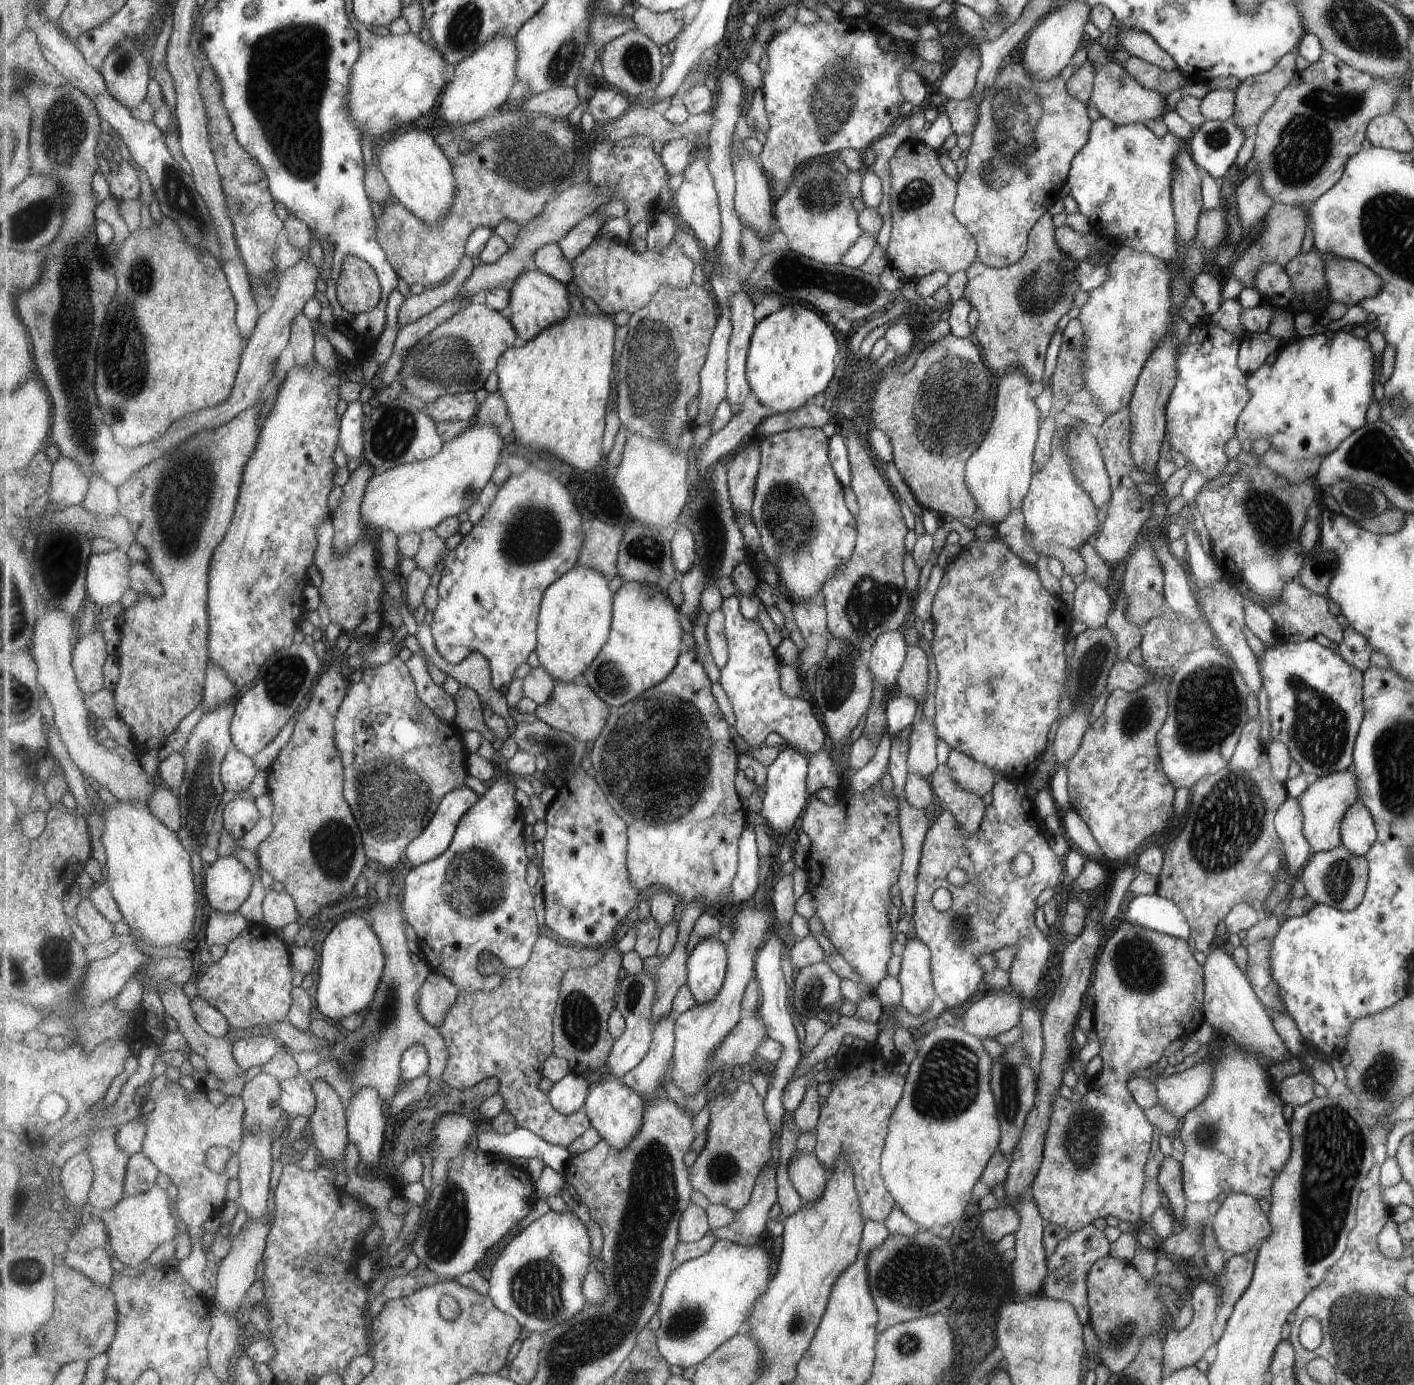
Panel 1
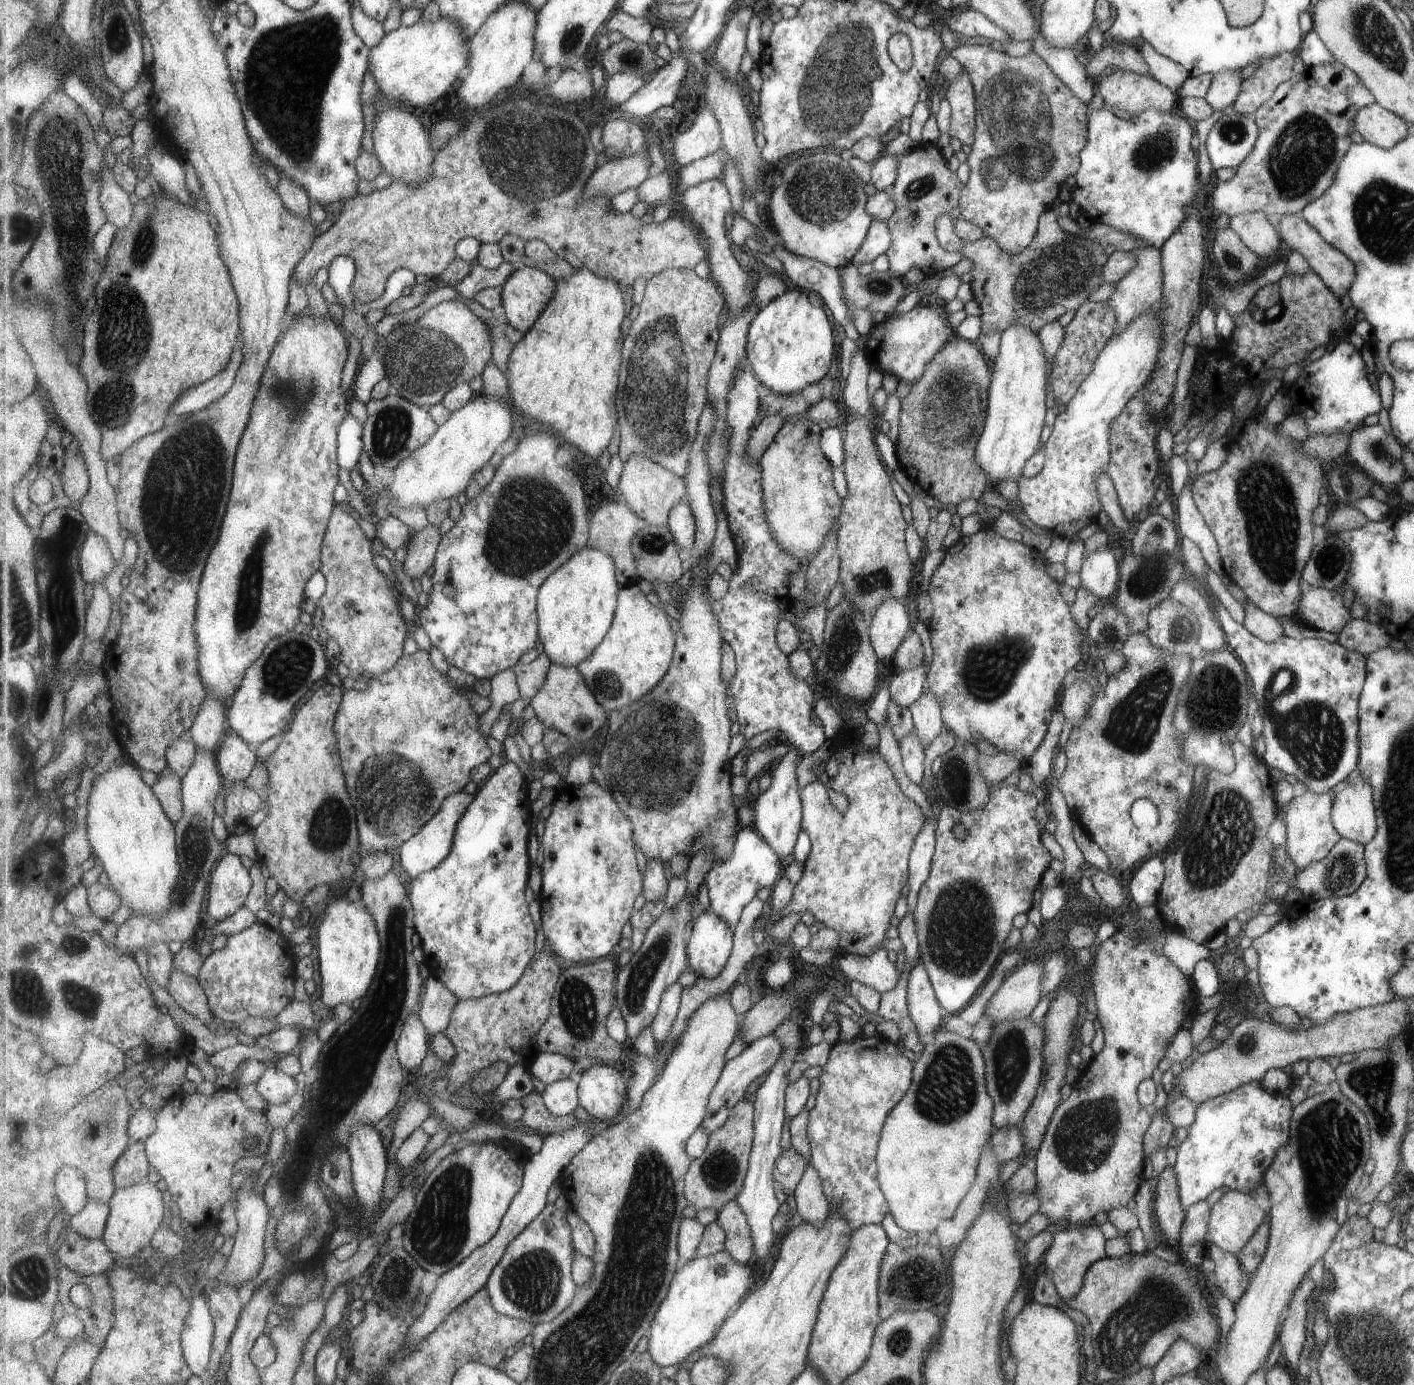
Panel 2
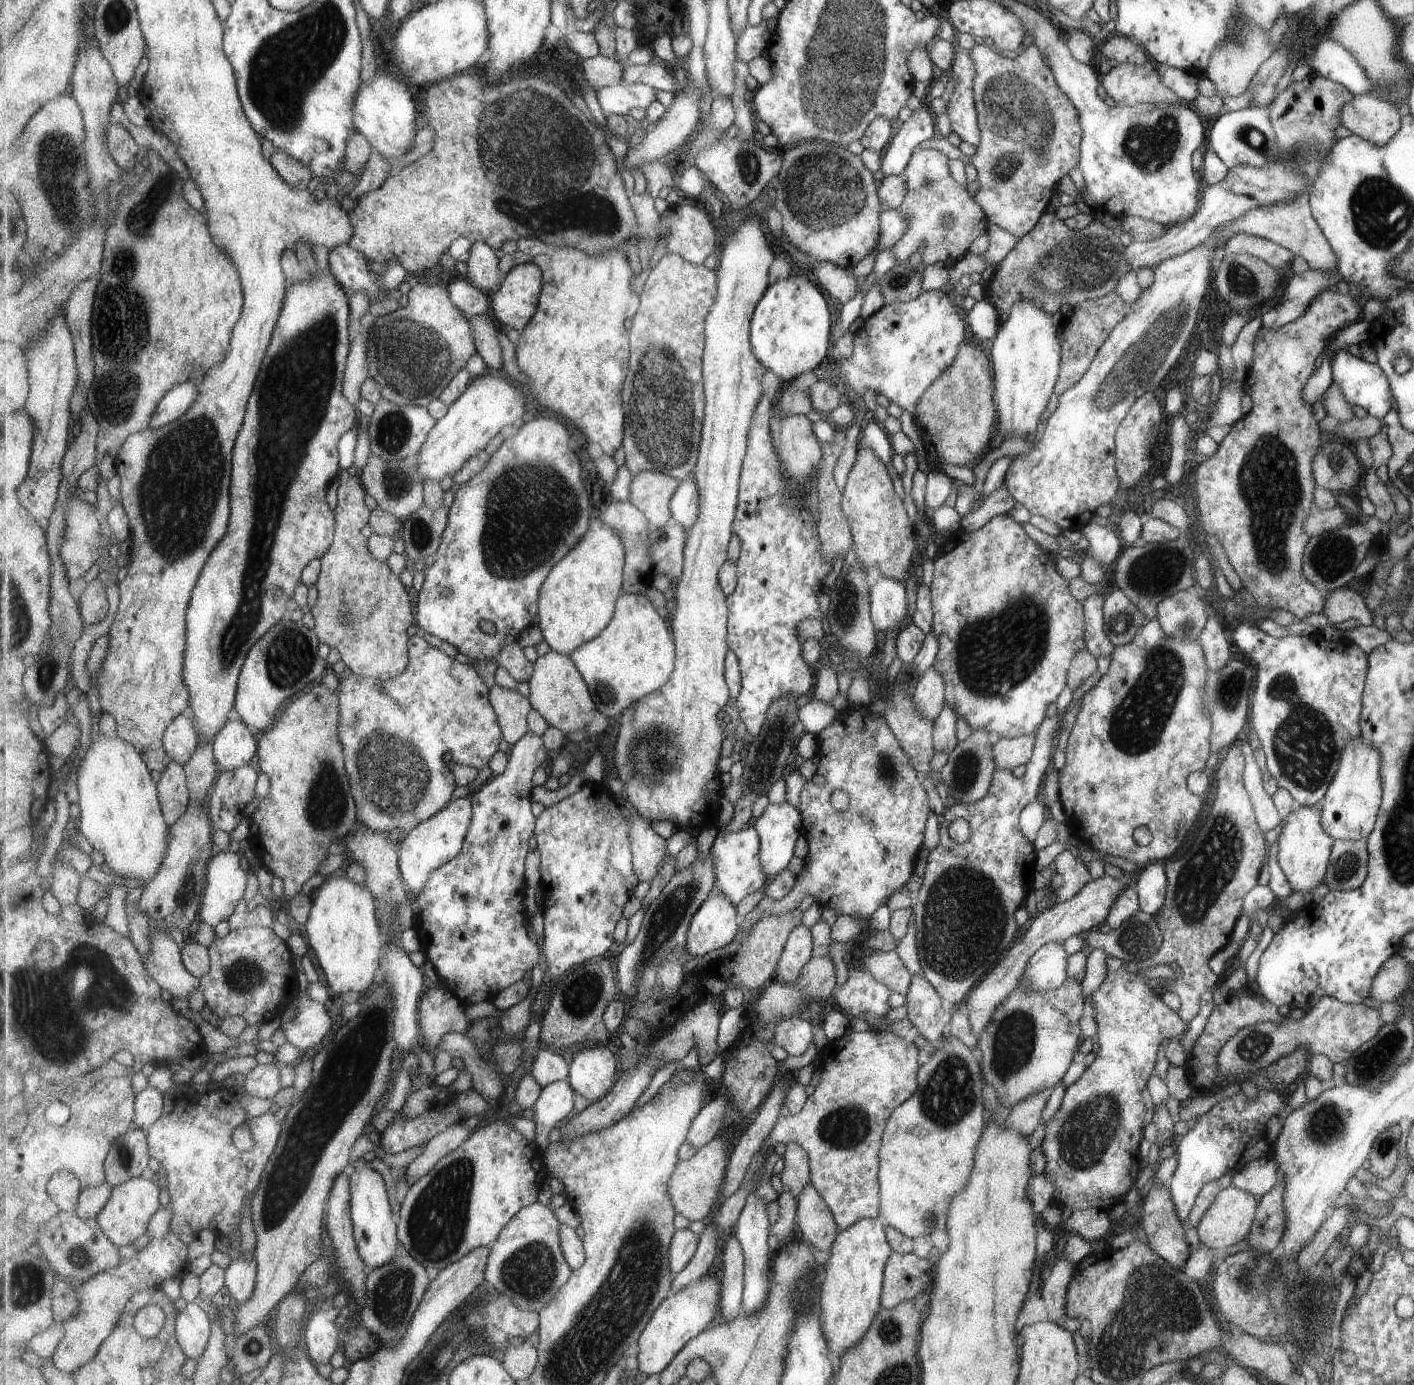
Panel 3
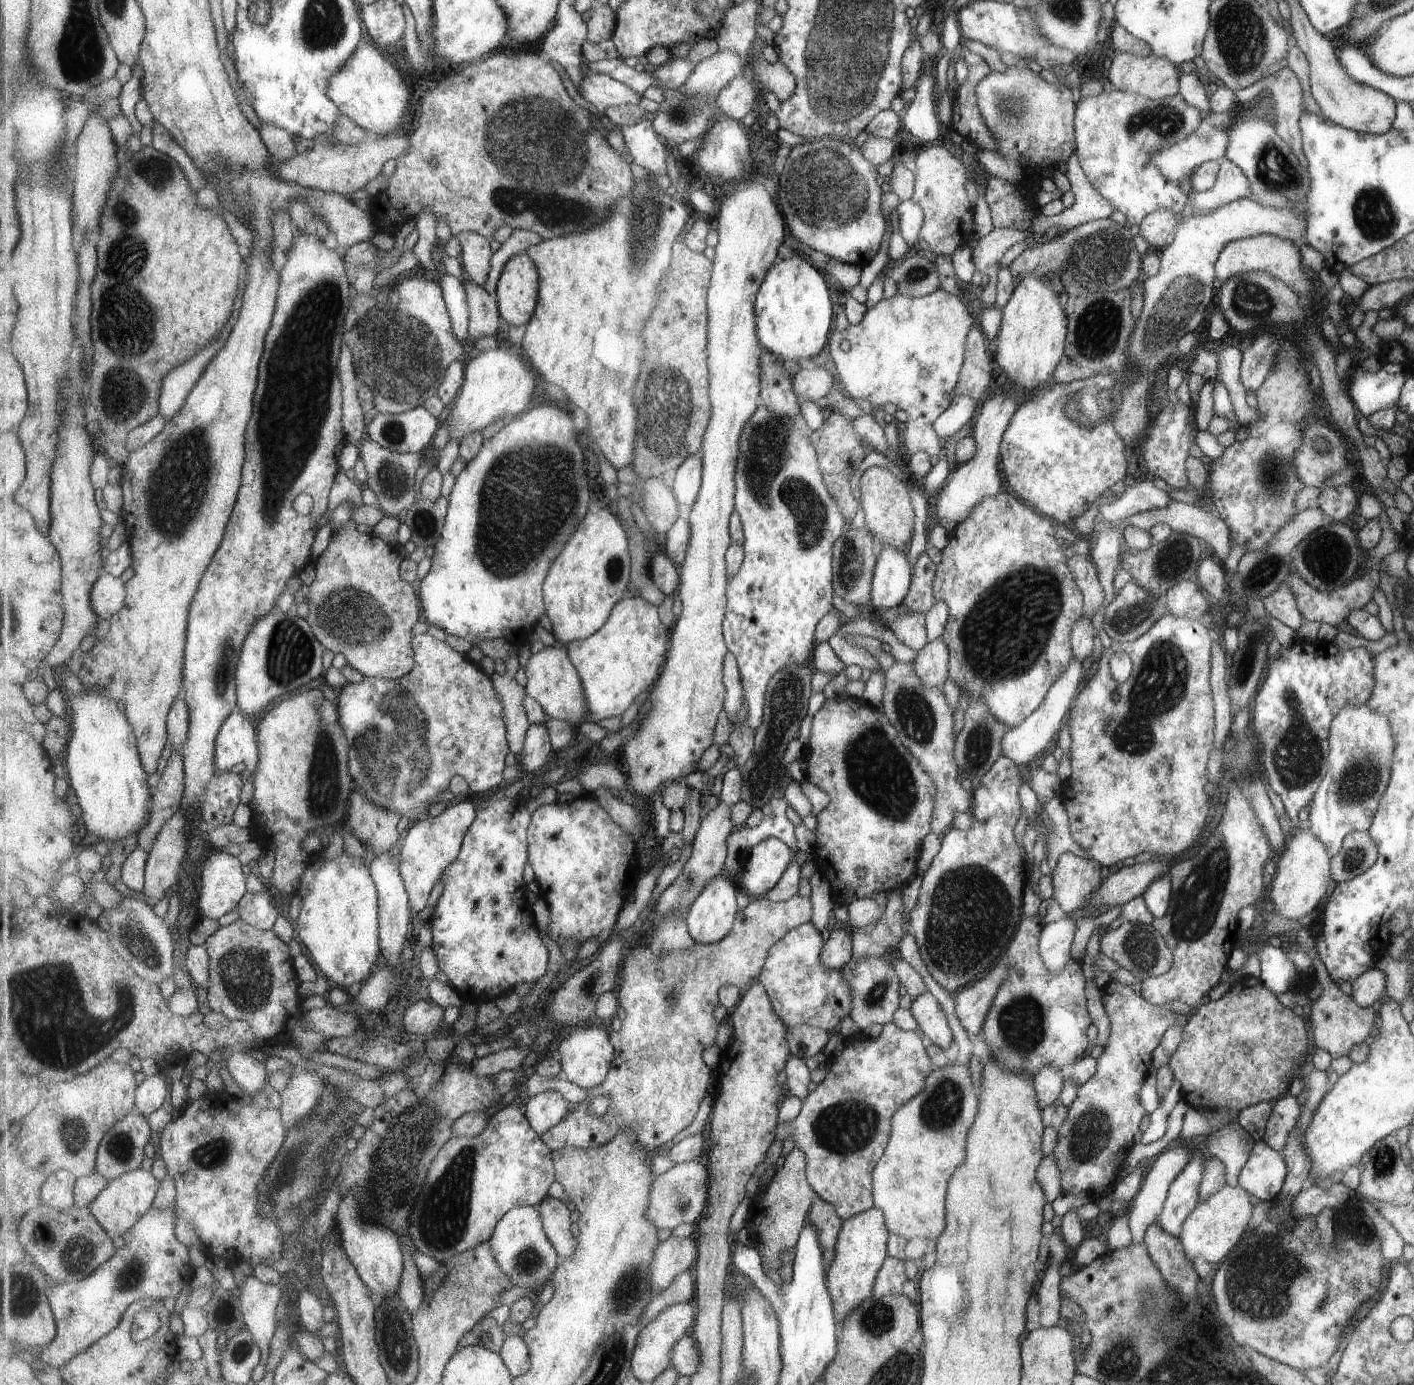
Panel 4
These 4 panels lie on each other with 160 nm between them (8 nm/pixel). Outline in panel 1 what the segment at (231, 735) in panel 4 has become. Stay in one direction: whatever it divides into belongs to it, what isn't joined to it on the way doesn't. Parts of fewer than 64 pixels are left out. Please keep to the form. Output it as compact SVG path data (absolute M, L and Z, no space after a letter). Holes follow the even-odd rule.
M233 748L227 752L222 765L222 782L227 791L244 792L257 777L255 760L245 752Z

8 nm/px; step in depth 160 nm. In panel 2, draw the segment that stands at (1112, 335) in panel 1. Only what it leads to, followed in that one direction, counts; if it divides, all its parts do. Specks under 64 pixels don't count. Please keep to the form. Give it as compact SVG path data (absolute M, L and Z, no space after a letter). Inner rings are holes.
M1143 247L1139 250L1133 250L1137 257L1137 264L1133 266L1131 272L1127 276L1121 278L1116 284L1113 283L1113 292L1107 298L1107 306L1111 306L1117 314L1114 332L1121 332L1125 328L1125 324L1137 318L1141 312L1145 312L1147 308L1159 310L1163 298L1163 280L1164 272L1161 271L1161 256L1159 250L1154 247Z

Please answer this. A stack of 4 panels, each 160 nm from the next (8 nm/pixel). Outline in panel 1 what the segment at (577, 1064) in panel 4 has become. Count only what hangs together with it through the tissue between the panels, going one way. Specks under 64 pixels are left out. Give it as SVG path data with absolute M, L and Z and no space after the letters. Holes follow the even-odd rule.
M606 1075L590 1084L589 1096L583 1108L587 1111L592 1126L598 1131L600 1137L605 1138L615 1148L625 1150L631 1144L631 1140L641 1132L645 1104L643 1096L637 1090L627 1086L622 1078Z

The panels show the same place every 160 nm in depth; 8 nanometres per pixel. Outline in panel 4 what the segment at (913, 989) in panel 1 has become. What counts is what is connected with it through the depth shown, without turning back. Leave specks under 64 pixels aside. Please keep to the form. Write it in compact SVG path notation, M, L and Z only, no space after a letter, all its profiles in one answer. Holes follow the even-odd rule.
M929 991L920 992L911 1001L909 1011L929 1043L944 1049L953 1041L943 1009Z

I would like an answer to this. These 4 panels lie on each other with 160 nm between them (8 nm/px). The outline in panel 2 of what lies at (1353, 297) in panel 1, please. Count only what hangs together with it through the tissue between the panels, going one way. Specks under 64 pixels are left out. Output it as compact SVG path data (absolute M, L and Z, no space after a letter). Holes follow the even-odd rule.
M1299 213L1279 215L1278 219L1277 227L1279 227L1279 231L1277 231L1277 234L1280 236L1280 242L1285 242L1291 250L1295 250L1307 262L1310 271L1320 278L1321 282L1328 287L1328 290L1332 291L1337 299L1340 300L1342 296L1347 295L1347 290L1353 282L1353 274L1355 274L1355 268L1353 268L1351 260L1345 254L1327 244L1319 236L1317 230L1313 226L1309 226Z

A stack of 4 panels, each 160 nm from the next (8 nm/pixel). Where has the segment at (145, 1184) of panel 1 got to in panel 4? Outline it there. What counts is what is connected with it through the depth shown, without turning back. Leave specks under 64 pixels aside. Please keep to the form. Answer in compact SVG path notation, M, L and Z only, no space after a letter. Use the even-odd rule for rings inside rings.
M138 1111L129 1113L105 1133L96 1160L96 1170L112 1181L141 1169L145 1148L151 1138L153 1134L147 1117Z

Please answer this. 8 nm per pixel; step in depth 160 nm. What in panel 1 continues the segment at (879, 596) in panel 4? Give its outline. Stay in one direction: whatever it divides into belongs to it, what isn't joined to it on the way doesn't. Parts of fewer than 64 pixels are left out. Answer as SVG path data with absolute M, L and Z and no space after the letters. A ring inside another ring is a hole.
M887 630L873 640L869 650L869 672L873 676L873 682L877 684L876 692L881 693L883 688L894 689L906 649L903 630Z

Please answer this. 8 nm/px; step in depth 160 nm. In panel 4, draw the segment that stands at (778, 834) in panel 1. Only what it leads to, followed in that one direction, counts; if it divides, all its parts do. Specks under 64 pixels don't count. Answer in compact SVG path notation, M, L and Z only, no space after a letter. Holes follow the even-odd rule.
M777 837L762 840L750 851L744 871L738 882L739 888L753 898L763 896L775 888L777 882L792 863L794 852Z

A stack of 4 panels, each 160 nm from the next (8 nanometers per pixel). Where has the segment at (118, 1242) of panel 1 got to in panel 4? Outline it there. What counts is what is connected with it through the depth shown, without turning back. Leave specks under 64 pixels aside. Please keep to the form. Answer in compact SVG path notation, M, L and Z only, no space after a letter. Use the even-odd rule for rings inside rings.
M137 1169L128 1172L118 1179L110 1181L107 1188L90 1204L95 1218L104 1226L104 1229L113 1237L121 1236L123 1232L130 1231L149 1212L154 1202L160 1184L155 1176L145 1170Z

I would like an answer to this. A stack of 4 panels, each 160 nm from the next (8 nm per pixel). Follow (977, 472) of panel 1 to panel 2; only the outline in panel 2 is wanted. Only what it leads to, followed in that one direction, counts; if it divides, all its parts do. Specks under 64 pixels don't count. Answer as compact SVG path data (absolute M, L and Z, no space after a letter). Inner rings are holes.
M1013 324L1001 334L997 357L993 359L992 385L989 386L988 418L977 445L977 466L993 485L998 480L1019 479L1023 462L1035 452L1045 414L1046 364L1037 334Z

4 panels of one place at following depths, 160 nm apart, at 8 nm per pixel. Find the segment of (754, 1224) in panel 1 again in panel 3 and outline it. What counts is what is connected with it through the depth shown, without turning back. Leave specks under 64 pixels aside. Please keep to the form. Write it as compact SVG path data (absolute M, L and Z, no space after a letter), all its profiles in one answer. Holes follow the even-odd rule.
M734 1236L726 1238L723 1253L724 1270L721 1280L721 1313L723 1324L735 1322L741 1316L745 1290L746 1255L741 1242Z

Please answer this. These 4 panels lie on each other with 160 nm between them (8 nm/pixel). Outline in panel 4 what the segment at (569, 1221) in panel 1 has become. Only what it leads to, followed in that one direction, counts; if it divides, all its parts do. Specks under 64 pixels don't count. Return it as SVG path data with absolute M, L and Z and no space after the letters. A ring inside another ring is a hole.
M521 1205L512 1208L500 1220L489 1244L501 1270L513 1281L514 1286L525 1287L534 1293L539 1293L545 1282L553 1278L561 1263L556 1246L544 1229L539 1206Z

